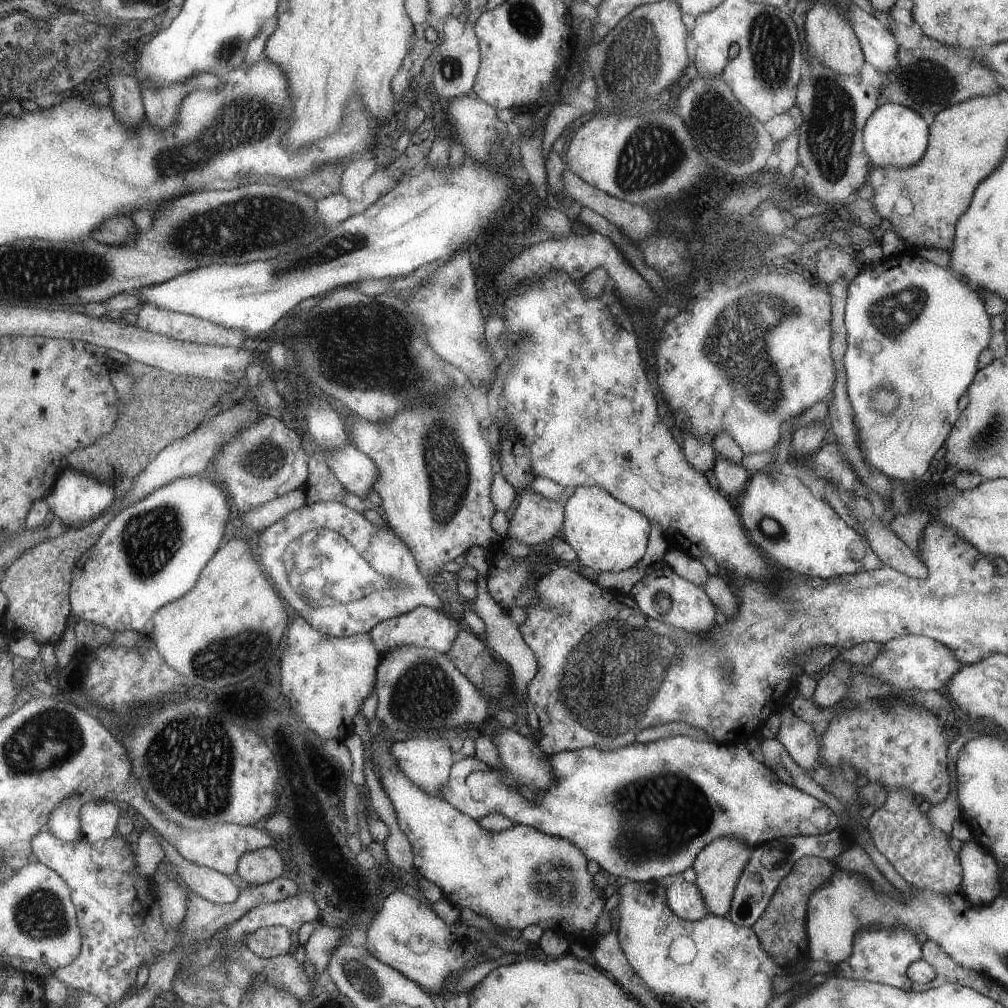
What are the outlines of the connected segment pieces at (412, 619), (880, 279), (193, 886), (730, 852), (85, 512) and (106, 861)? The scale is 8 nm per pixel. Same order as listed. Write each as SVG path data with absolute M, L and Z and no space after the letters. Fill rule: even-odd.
M416 606L408 613L401 613L399 617L382 620L379 624L373 626L368 633L372 636L372 642L380 654L380 652L393 650L397 646L407 645L425 647L444 653L449 650L449 646L456 640L458 632L457 622L445 607L441 610L435 610L435 608Z
M905 251L891 255L888 259L884 259L881 263L875 264L875 266L865 267L859 271L859 274L849 282L846 290L846 296L844 302L844 314L843 322L846 330L846 349L844 352L844 373L846 378L846 391L853 410L853 420L855 420L855 432L857 432L857 438L859 438L859 448L863 452L863 458L865 462L873 464L881 474L885 474L887 478L891 480L899 480L899 482L915 482L919 480L929 462L931 462L931 456L935 454L935 450L943 444L945 436L949 434L951 430L951 424L955 422L957 418L957 398L965 392L965 388L969 386L971 378L975 376L977 372L977 356L983 348L987 347L987 340L989 340L989 334L991 334L991 320L985 312L985 304L979 296L979 292L973 290L975 285L970 282L961 282L957 278L957 274L949 268L941 268L929 260L917 256L912 251ZM881 386L891 386L891 390L897 394L897 404L891 412L881 414L881 412L875 412L871 408L871 392L881 388Z
M147 822L144 823L142 827L144 831L152 835L153 839L163 850L164 856L160 862L177 866L179 876L183 878L183 882L187 884L187 888L191 890L193 894L217 905L231 904L241 895L241 889L231 882L229 875L221 874L210 868L197 866L189 862L189 860L185 860L185 858L177 852L177 849L173 848L167 840L163 839L163 837L151 827L151 824Z
M731 836L719 837L715 841L708 842L697 854L696 860L693 861L692 868L695 871L695 880L693 884L697 886L705 908L709 914L717 916L727 916L731 908L732 896L735 892L737 881L740 880L741 873L745 865L748 864L754 847L749 846L747 842L741 842Z
M65 468L60 473L56 486L53 487L51 494L48 494L46 499L50 511L59 518L61 523L77 530L91 524L95 518L99 518L111 506L116 494L116 484L113 486L111 482L103 482L103 480L97 480L97 478L87 476L83 472Z
M43 830L33 838L33 852L39 862L56 870L68 882L72 890L72 899L78 911L78 925L83 938L81 956L67 968L53 972L57 980L61 980L72 990L79 990L97 996L112 1006L121 1002L129 995L135 982L135 975L141 966L149 966L151 962L169 950L175 950L179 942L181 922L175 926L163 922L163 912L159 906L160 896L151 888L151 879L141 878L137 874L135 853L129 850L129 842L122 836L95 842L84 841L63 842L57 834Z

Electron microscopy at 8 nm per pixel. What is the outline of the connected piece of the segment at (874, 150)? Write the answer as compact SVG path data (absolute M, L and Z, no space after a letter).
M880 103L879 108L868 118L863 129L865 153L873 166L891 165L892 167L908 168L915 165L925 152L927 137L927 124L916 111L899 104Z

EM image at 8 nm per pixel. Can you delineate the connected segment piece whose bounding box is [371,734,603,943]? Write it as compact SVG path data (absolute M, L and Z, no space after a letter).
M377 734L375 742L371 741L371 770L373 770L373 774L375 774L377 780L379 780L380 785L384 788L385 794L387 794L387 798L389 798L395 809L399 830L405 835L411 847L412 865L421 877L435 884L435 886L443 892L444 898L451 905L454 905L459 910L469 908L469 910L473 910L476 914L486 917L494 926L500 927L501 929L514 928L515 930L521 931L525 926L535 924L535 926L539 926L541 930L561 931L563 938L565 938L565 940L570 939L570 943L574 942L574 940L571 939L573 932L583 932L583 934L591 932L591 928L593 928L593 924L595 924L595 918L601 914L603 894L601 894L601 890L595 890L595 888L591 886L591 876L585 872L584 852L581 851L579 847L573 846L573 843L569 842L568 839L545 834L544 831L537 830L537 828L533 826L515 825L510 826L507 830L500 830L499 832L485 830L480 826L478 821L469 818L469 815L461 814L461 811L458 811L456 807L452 807L448 802L440 798L435 798L435 796L429 796L429 794L425 794L424 790L421 790L421 787L415 786L415 784L399 770L397 760L395 760L392 755L392 744L385 742L379 734Z

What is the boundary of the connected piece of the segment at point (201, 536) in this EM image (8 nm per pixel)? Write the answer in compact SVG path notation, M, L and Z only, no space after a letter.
M197 475L177 478L134 502L109 522L97 546L77 562L70 593L73 614L78 620L93 621L112 631L144 630L160 606L183 596L196 585L201 569L219 548L227 516L229 506L223 490L199 480Z

